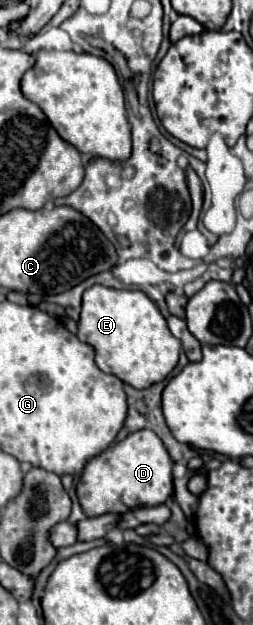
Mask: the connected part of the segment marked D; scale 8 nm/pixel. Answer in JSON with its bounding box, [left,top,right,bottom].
[77,429,173,517]

